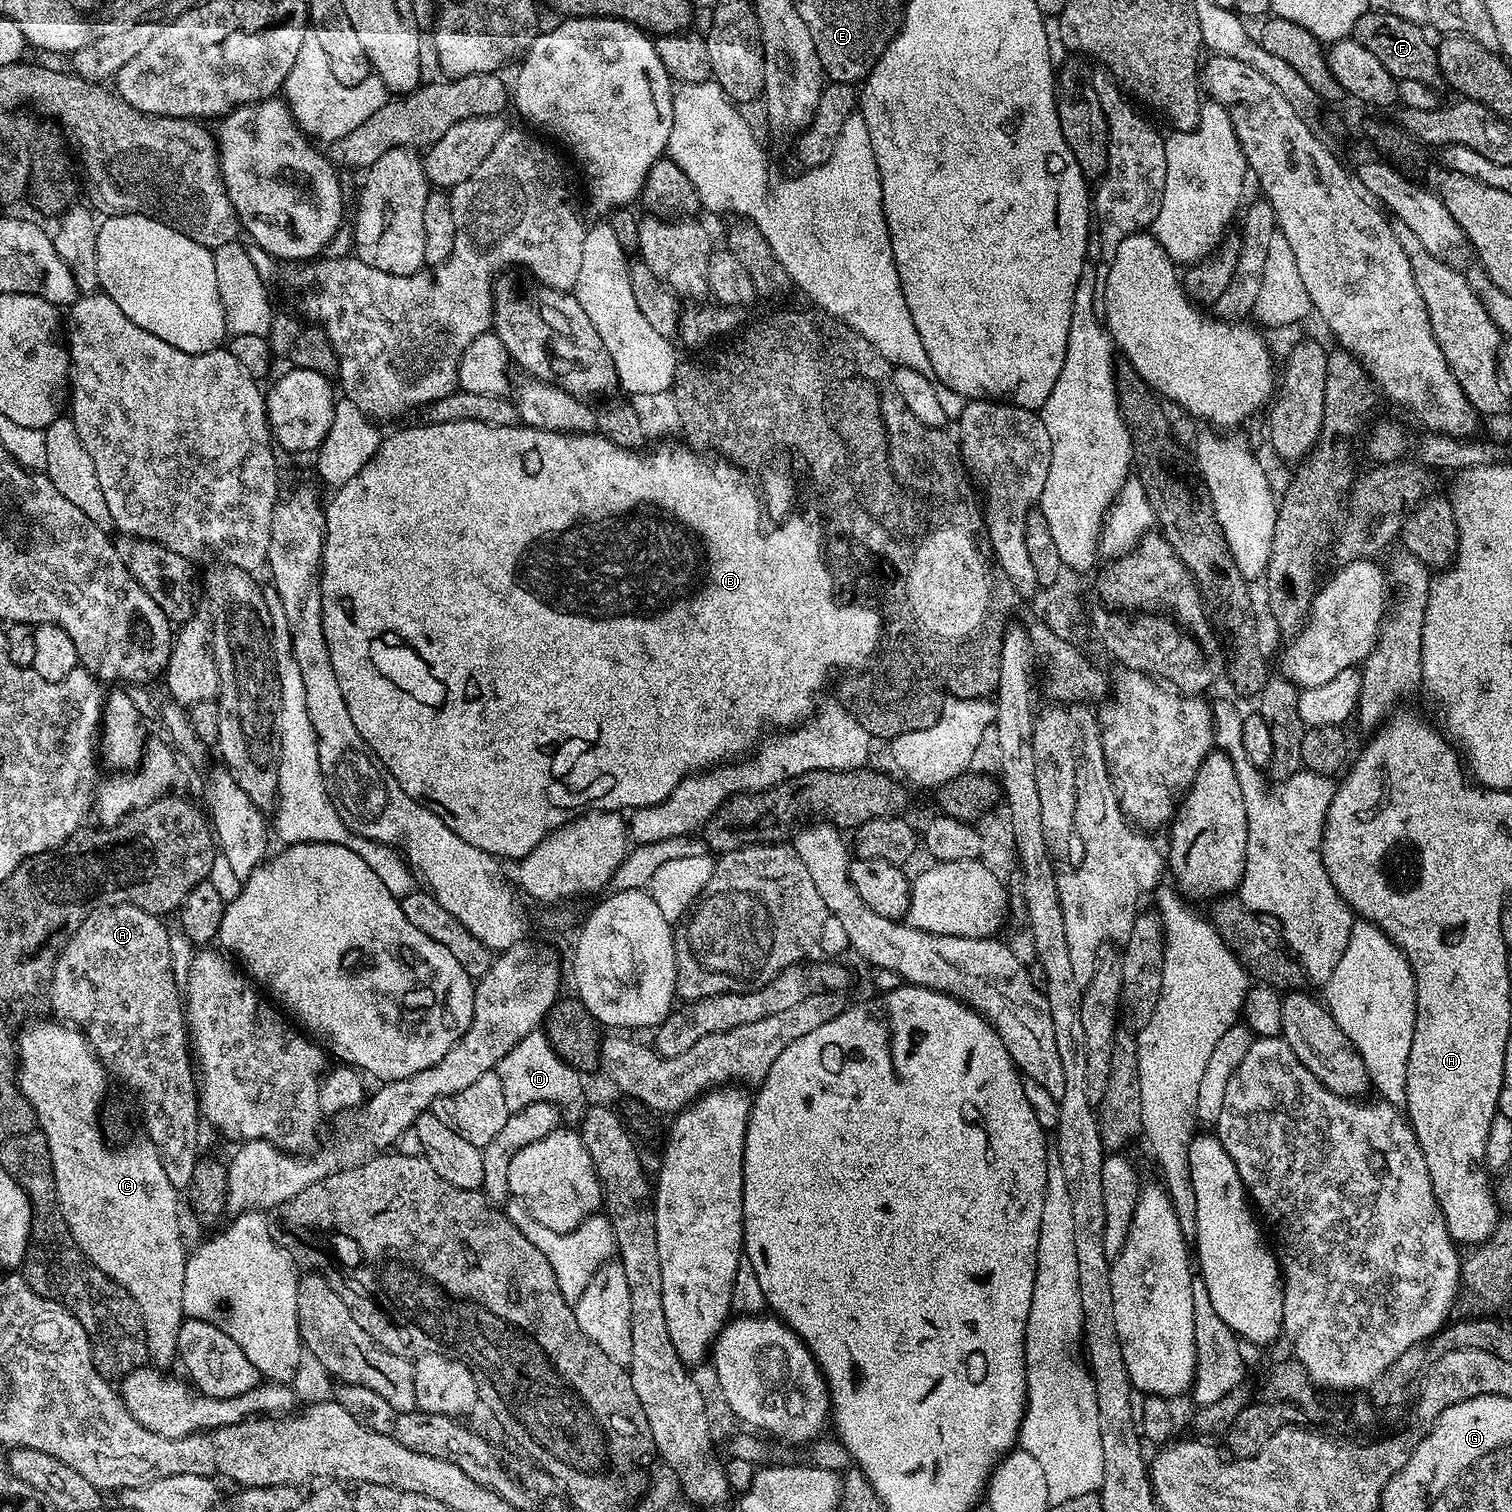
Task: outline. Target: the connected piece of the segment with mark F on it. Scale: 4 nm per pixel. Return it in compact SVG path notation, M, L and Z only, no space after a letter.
M1369 10L1362 14L1362 18L1358 18L1354 38L1362 47L1370 50L1370 54L1374 54L1374 58L1378 58L1378 62L1382 62L1386 70L1390 70L1397 82L1413 80L1432 86L1437 83L1435 80L1441 79L1441 74L1436 57L1436 44L1428 41L1424 30L1421 25L1406 22L1406 18L1394 18L1394 14Z

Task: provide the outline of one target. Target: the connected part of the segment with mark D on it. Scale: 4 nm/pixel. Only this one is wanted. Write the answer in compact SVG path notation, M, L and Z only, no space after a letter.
M543 1031L526 1034L506 1058L502 1058L499 1069L500 1081L506 1090L506 1106L509 1112L517 1112L534 1102L550 1102L560 1109L563 1119L576 1126L584 1114L584 1084L581 1073L570 1067L552 1048Z

